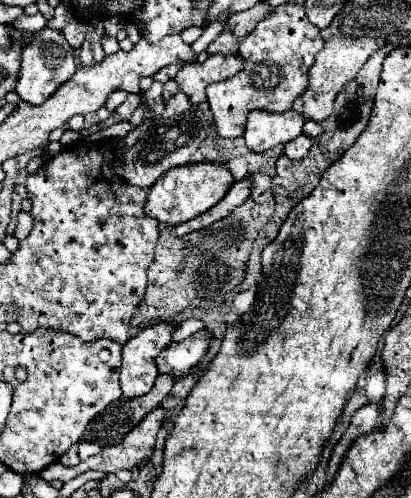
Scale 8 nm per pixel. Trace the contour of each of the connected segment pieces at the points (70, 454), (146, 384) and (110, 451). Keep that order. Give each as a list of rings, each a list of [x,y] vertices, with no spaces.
[[[79,443],[73,445],[73,447],[59,458],[59,462],[62,465],[65,467],[75,467],[80,463],[80,459],[78,457],[78,445]]]
[[[159,323],[155,327],[147,327],[123,343],[123,361],[121,361],[121,391],[123,397],[135,399],[145,395],[157,377],[155,357],[163,351],[173,337],[173,327]]]
[[[157,407],[139,425],[135,425],[133,431],[129,431],[119,445],[105,447],[101,453],[89,457],[87,461],[81,461],[85,471],[95,469],[103,473],[115,473],[117,469],[131,469],[135,465],[141,465],[153,453],[155,437],[161,423],[163,423],[163,409]]]

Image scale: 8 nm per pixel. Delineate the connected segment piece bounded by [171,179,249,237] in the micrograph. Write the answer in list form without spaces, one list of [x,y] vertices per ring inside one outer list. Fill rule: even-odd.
[[[245,179],[235,181],[235,183],[231,185],[231,189],[227,191],[227,195],[225,195],[215,207],[211,207],[209,211],[205,211],[203,215],[195,217],[195,219],[191,219],[191,221],[185,221],[185,223],[181,223],[181,225],[171,227],[171,233],[177,235],[177,237],[183,237],[185,233],[193,233],[193,231],[197,231],[197,229],[203,229],[203,227],[215,223],[217,219],[221,219],[221,217],[225,217],[229,211],[233,211],[237,205],[241,205],[241,201],[247,197],[247,193],[249,193],[249,183],[247,183]]]

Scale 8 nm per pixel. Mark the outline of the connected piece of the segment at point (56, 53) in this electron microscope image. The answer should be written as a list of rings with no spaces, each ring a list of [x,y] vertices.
[[[7,27],[9,39],[11,41],[27,41],[21,47],[21,69],[19,69],[19,79],[17,79],[17,93],[23,101],[33,103],[33,105],[41,105],[45,99],[49,99],[49,95],[67,79],[71,79],[71,75],[77,69],[77,59],[73,57],[75,51],[73,47],[67,43],[63,31],[45,27],[41,31],[19,31],[15,27]]]

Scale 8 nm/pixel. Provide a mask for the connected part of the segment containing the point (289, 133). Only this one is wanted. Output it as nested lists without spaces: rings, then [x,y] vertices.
[[[293,109],[283,113],[251,111],[245,125],[247,147],[255,153],[263,153],[275,145],[285,145],[303,133],[305,117]]]

